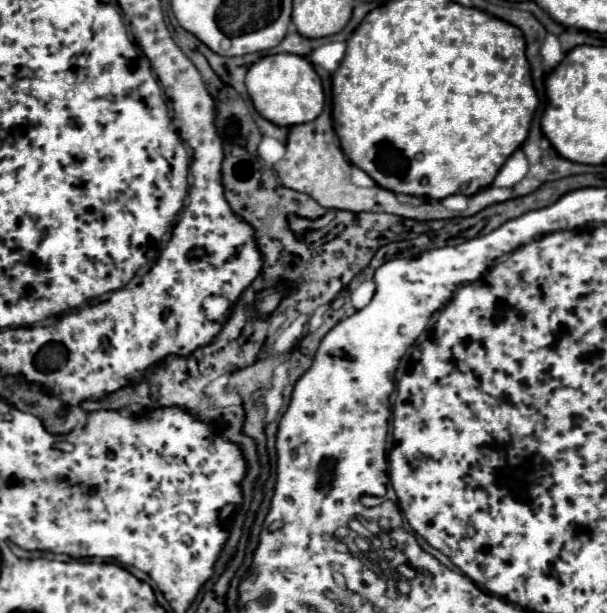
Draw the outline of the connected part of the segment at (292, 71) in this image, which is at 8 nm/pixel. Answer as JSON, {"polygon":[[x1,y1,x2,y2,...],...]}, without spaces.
{"polygon":[[295,54,263,56,259,62,255,62,249,68,245,84,255,110,265,120,277,126,295,126,295,124,311,122,323,110,321,78,303,56,295,56]]}

